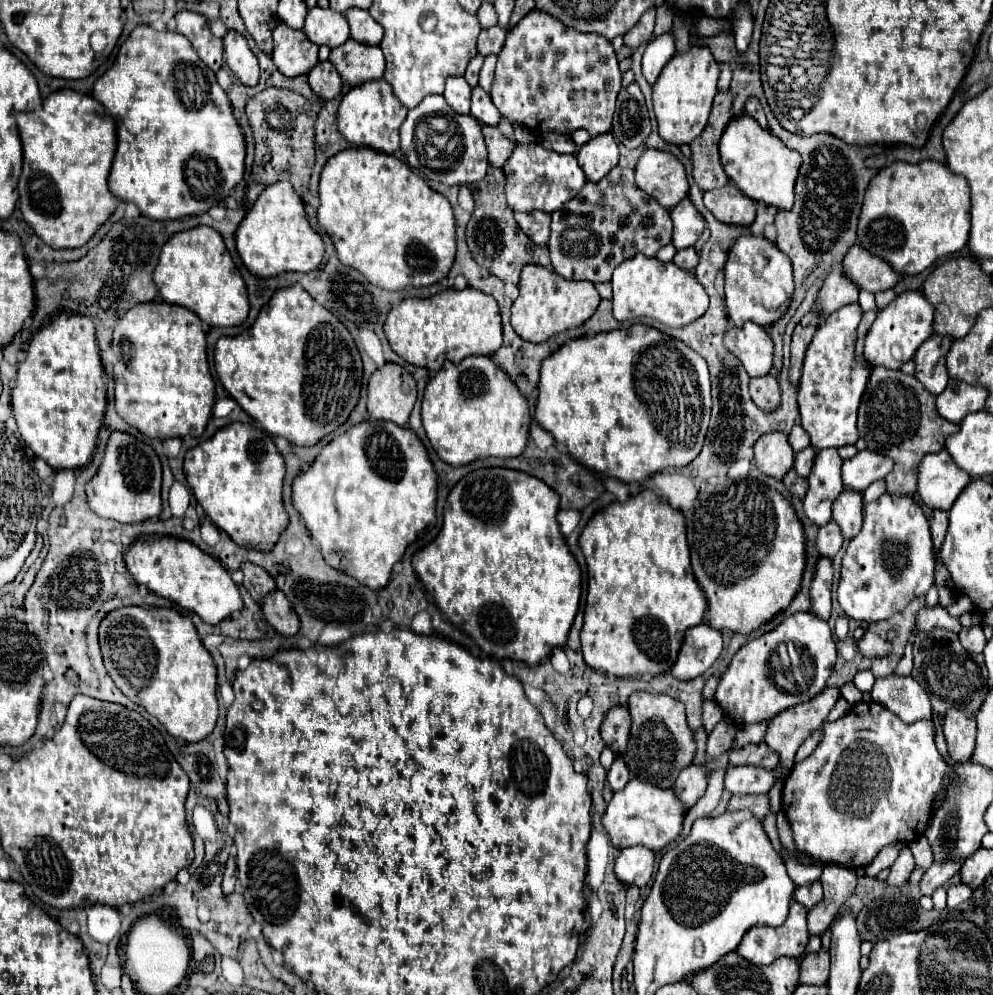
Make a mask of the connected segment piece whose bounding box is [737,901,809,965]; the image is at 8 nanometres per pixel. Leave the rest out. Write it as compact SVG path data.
M793 901L789 909L789 917L781 929L765 929L759 925L757 929L749 929L737 947L737 953L755 965L769 965L779 957L799 959L805 953L809 931L807 931L807 909Z

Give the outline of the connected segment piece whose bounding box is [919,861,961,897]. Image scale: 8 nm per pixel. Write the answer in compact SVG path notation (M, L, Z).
M947 861L947 863L941 863L941 865L931 865L919 881L921 895L931 897L937 887L941 887L949 877L953 877L959 871L959 867L961 867L961 861Z

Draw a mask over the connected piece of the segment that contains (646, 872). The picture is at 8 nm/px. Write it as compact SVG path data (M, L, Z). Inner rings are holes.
M641 845L621 849L619 857L615 859L615 877L625 885L645 887L653 875L653 859L653 851Z

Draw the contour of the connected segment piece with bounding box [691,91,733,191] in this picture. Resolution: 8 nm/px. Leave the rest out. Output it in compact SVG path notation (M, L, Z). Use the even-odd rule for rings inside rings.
M717 93L709 123L703 129L703 133L691 141L691 161L693 161L693 179L699 185L701 191L711 191L717 187L723 187L729 177L721 165L719 159L719 139L731 121L731 93Z

